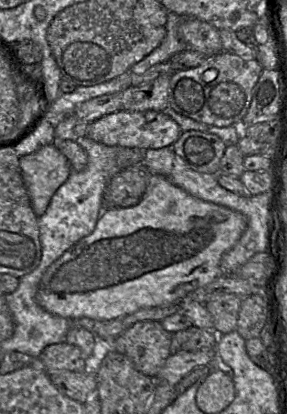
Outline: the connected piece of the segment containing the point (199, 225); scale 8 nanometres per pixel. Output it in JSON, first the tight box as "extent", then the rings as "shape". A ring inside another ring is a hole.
{"extent":[36,174,246,321],"shape":[[[152,174],[147,189],[137,205],[126,208],[104,209],[97,221],[94,231],[65,251],[44,271],[38,284],[36,300],[46,311],[59,317],[69,319],[85,317],[94,321],[112,320],[125,315],[130,315],[140,309],[180,302],[192,291],[211,283],[221,275],[222,256],[239,241],[246,226],[246,218],[239,212],[198,199],[173,184],[166,177]]]}

